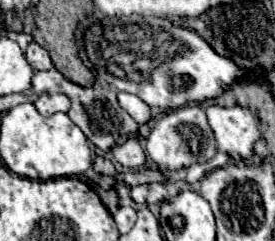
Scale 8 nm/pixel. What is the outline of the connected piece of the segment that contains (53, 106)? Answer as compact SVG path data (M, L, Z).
M43 93L39 95L39 99L35 101L35 107L41 115L49 117L53 113L59 113L59 111L69 111L71 107L71 101L67 99L67 95L51 95L51 93Z

